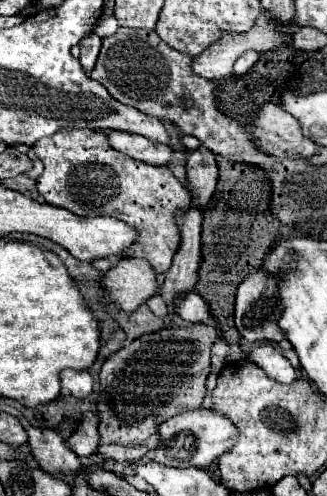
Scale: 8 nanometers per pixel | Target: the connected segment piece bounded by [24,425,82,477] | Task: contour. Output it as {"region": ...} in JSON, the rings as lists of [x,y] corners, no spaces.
{"region":[[[28,425],[26,433],[28,433],[28,445],[30,451],[36,459],[36,463],[42,467],[42,471],[52,473],[56,477],[68,477],[74,475],[80,467],[82,461],[78,459],[78,455],[74,455],[66,441],[52,429],[32,429]]]}

